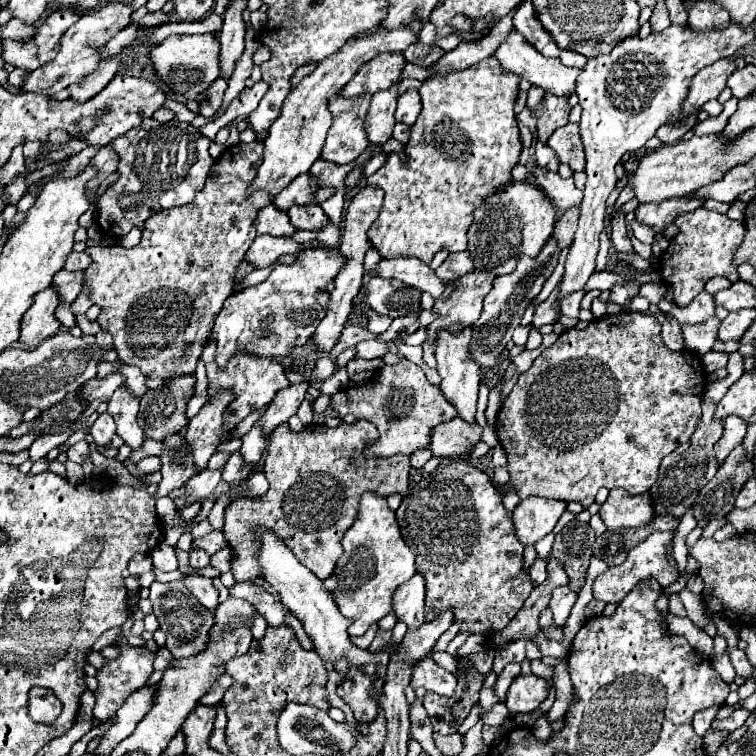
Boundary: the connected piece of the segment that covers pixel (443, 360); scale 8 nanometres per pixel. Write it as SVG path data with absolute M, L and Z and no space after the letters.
M466 329L462 335L442 335L442 343L434 347L436 361L438 361L438 375L442 377L440 389L442 395L452 403L458 411L458 417L466 423L476 423L476 399L478 399L478 385L480 385L480 371L476 363L470 363L468 357L470 351L470 329Z

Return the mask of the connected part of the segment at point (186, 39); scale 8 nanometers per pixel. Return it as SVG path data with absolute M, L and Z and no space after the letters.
M216 33L206 35L170 35L166 41L154 47L150 53L154 67L164 83L170 85L172 91L188 95L184 99L198 101L206 87L220 75L218 69L218 55L220 55L220 41Z

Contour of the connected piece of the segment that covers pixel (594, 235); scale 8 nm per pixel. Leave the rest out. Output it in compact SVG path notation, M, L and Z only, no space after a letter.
M732 23L726 31L710 31L710 33L692 33L690 27L678 27L670 25L662 35L650 33L646 39L640 37L630 37L618 43L610 55L600 55L594 59L588 59L588 63L582 69L582 79L578 79L576 95L580 99L582 107L582 119L580 119L580 135L584 141L584 151L586 151L586 187L584 187L584 199L580 203L580 219L578 219L578 229L574 235L574 243L568 251L566 265L564 265L564 275L558 283L558 299L554 307L560 307L562 299L574 291L582 291L588 277L594 273L594 261L598 253L598 235L604 229L604 211L606 211L606 199L610 191L616 185L616 175L614 167L620 163L624 153L634 153L636 149L644 147L644 143L654 137L656 129L668 121L670 115L680 113L680 103L686 97L690 79L706 65L712 65L714 61L722 57L734 55L738 49L750 45L754 41L754 31L742 29L736 23Z

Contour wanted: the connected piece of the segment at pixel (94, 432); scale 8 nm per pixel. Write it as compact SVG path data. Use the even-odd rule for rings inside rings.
M102 413L94 421L94 425L90 427L90 435L96 441L96 445L102 445L102 447L108 445L112 441L112 437L116 435L116 423L114 423L114 419L108 413Z

